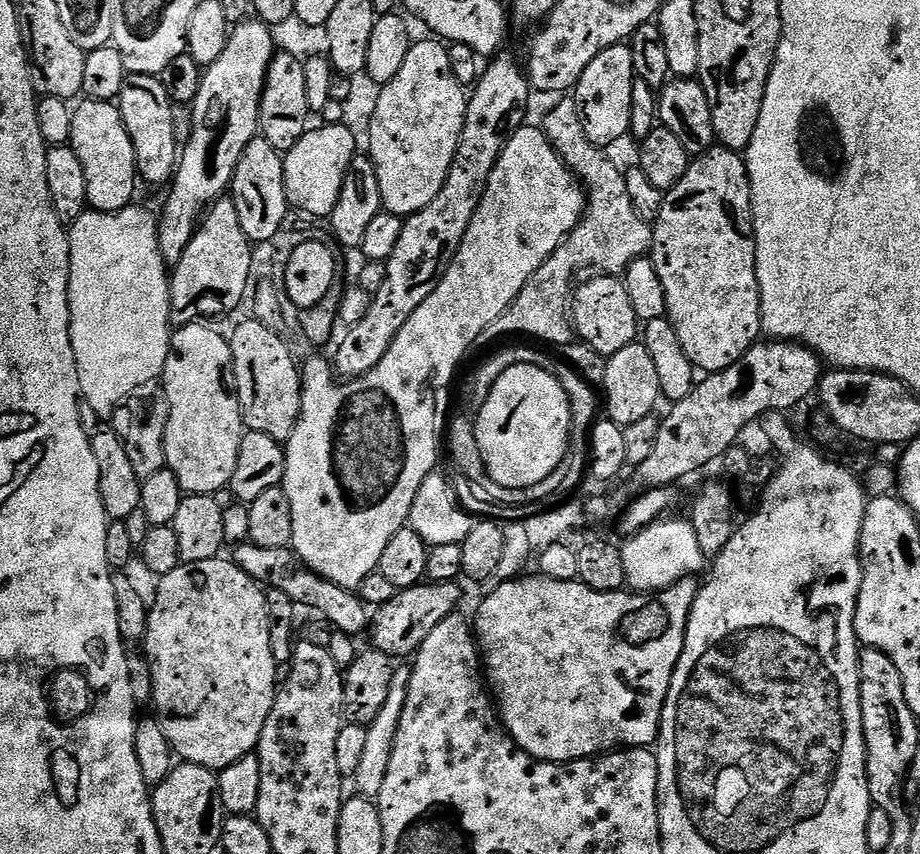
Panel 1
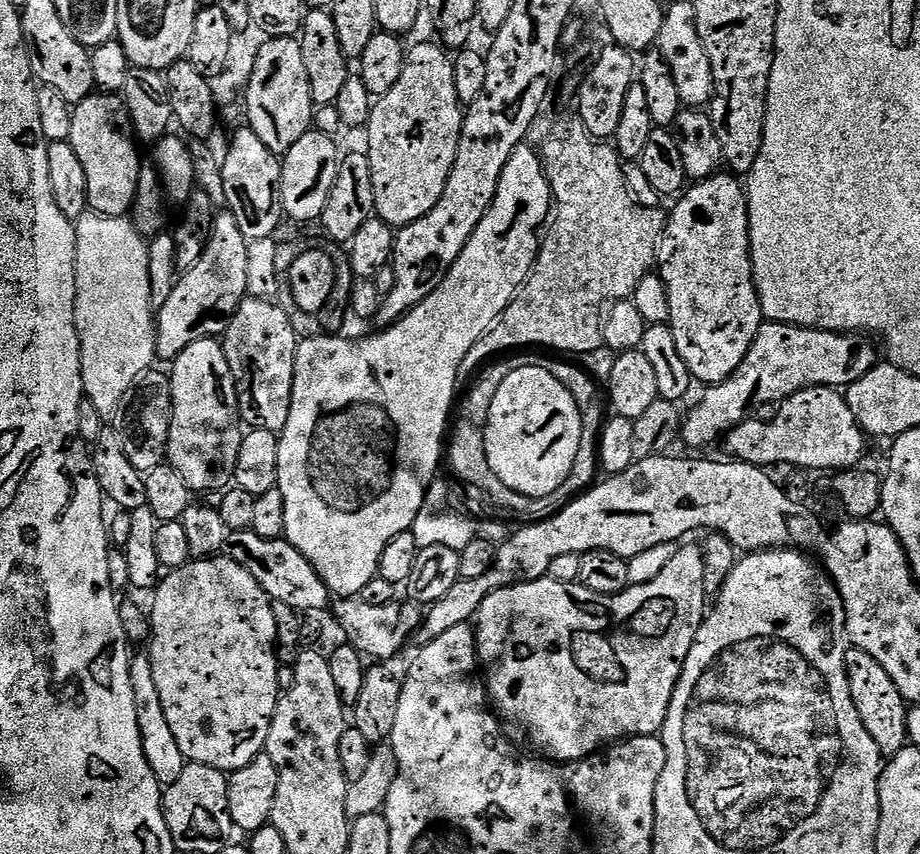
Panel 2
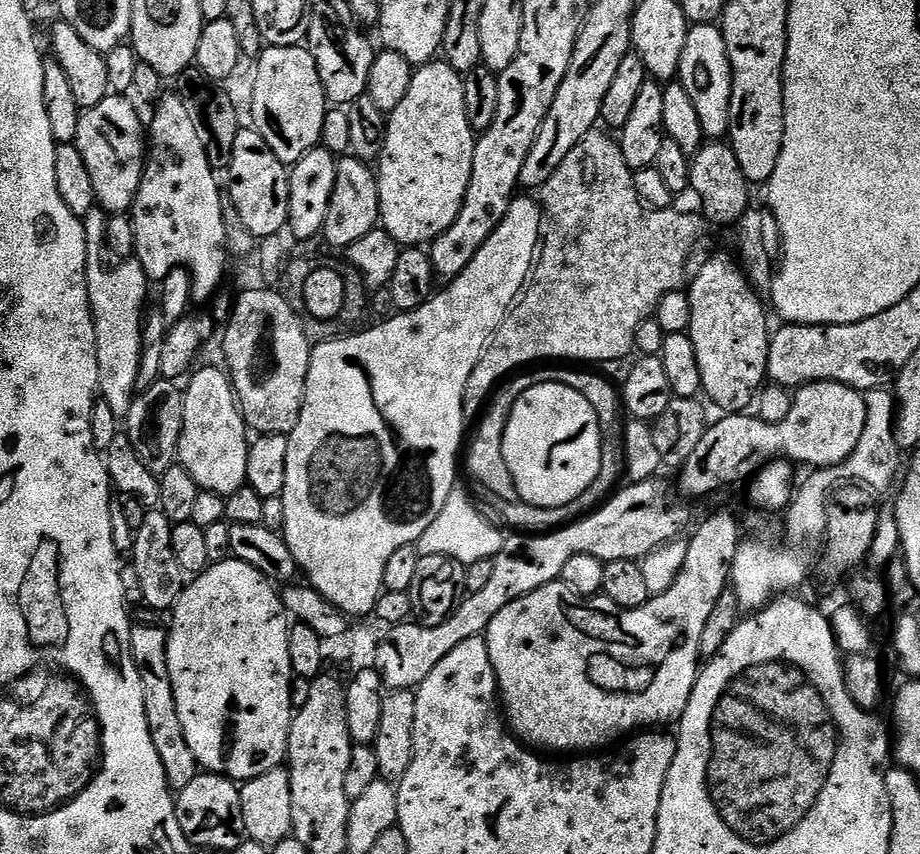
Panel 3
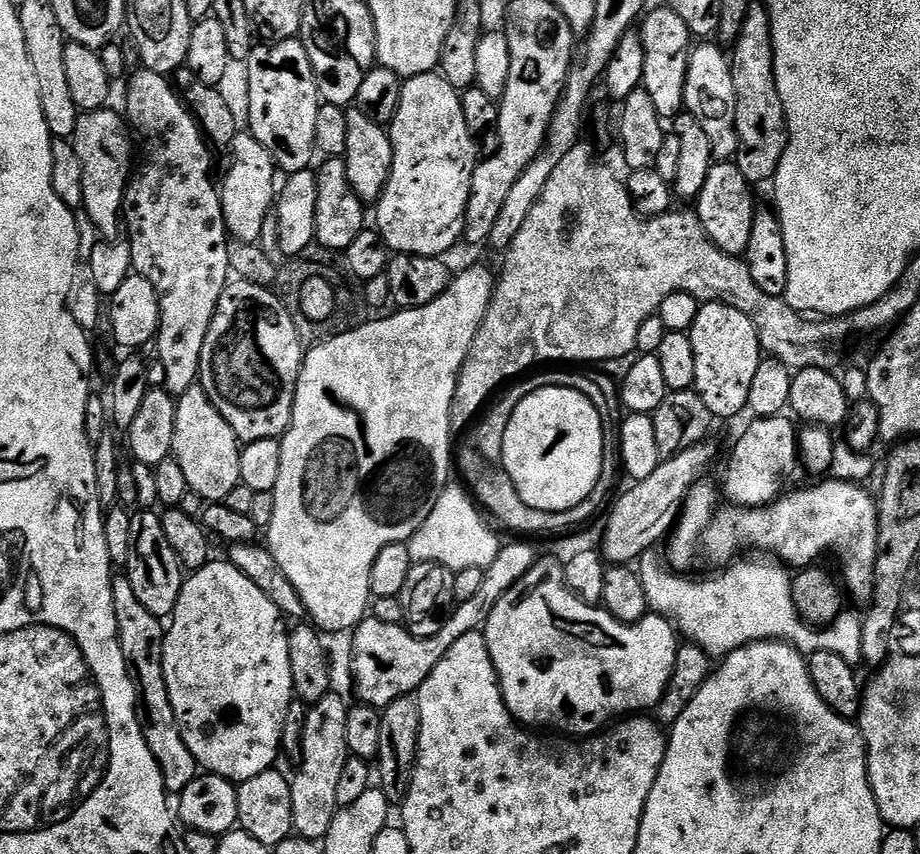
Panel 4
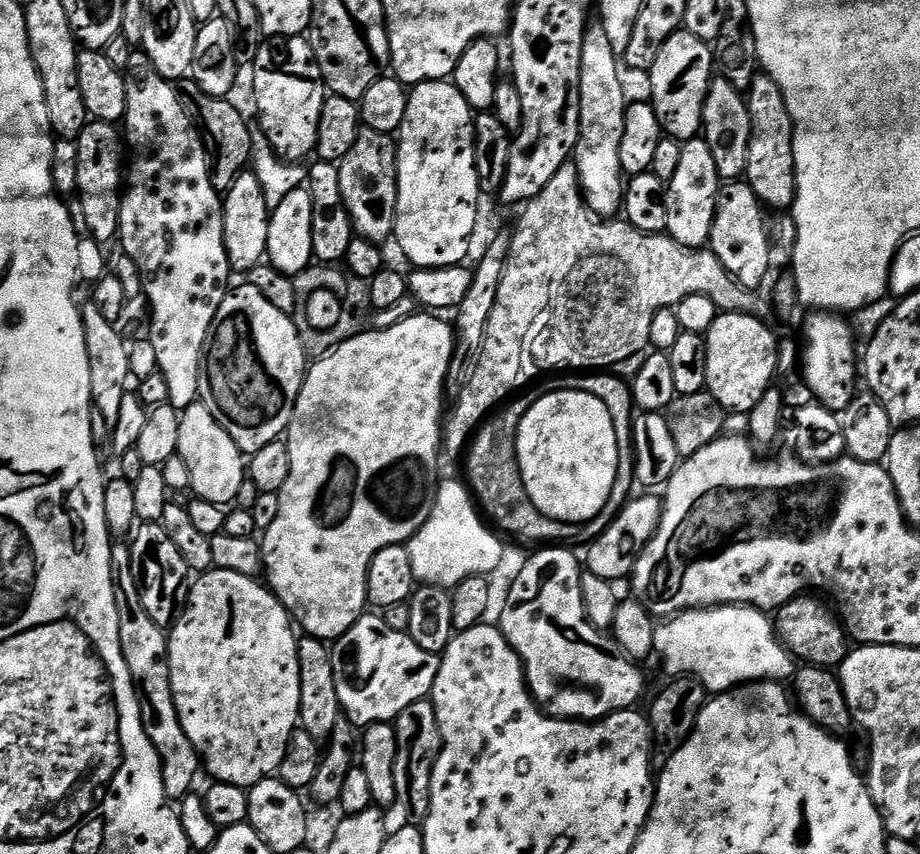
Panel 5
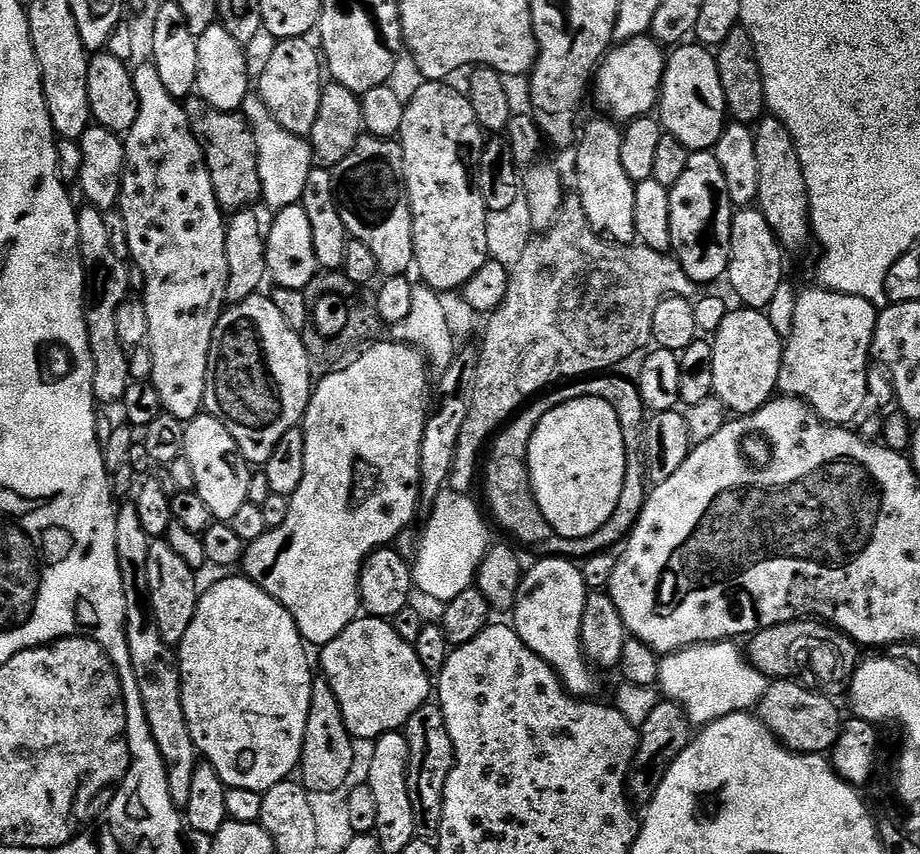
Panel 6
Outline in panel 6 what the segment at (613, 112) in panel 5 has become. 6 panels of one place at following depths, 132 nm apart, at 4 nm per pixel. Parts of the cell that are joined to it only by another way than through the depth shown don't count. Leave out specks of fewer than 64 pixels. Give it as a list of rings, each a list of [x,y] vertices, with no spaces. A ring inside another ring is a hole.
[[[611,119],[592,120],[585,128],[583,125],[578,143],[574,148],[574,153],[576,152],[575,195],[580,197],[580,205],[590,226],[613,244],[631,244],[636,240],[634,230],[636,184],[622,167],[622,140],[621,129]]]

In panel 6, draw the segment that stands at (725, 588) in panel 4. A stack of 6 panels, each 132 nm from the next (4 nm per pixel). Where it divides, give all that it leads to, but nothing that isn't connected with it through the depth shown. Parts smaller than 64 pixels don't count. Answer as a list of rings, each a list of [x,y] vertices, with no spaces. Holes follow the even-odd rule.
[[[730,640],[696,644],[681,652],[665,655],[660,660],[659,691],[663,695],[665,692],[671,703],[684,709],[689,725],[713,724],[718,718],[755,709],[766,694],[770,683],[768,677],[748,663],[741,645],[740,648],[738,645]]]

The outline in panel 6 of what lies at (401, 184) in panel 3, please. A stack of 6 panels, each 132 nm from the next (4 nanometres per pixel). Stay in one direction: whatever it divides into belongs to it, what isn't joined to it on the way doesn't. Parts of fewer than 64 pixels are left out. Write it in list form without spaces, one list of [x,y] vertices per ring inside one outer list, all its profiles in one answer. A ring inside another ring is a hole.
[[[424,82],[421,88],[413,94],[412,100],[407,101],[404,117],[402,118],[402,126],[398,143],[400,146],[400,155],[404,157],[404,186],[408,190],[408,205],[412,211],[412,242],[415,271],[420,271],[419,279],[433,289],[433,291],[443,294],[445,292],[456,292],[463,289],[466,282],[470,282],[470,278],[474,278],[474,274],[478,270],[482,270],[482,266],[489,260],[487,248],[487,218],[489,211],[485,208],[482,195],[476,192],[476,168],[479,166],[479,158],[482,154],[486,143],[486,133],[480,127],[478,118],[474,118],[474,106],[470,106],[467,95],[463,91],[455,92],[449,85],[444,82]]]

